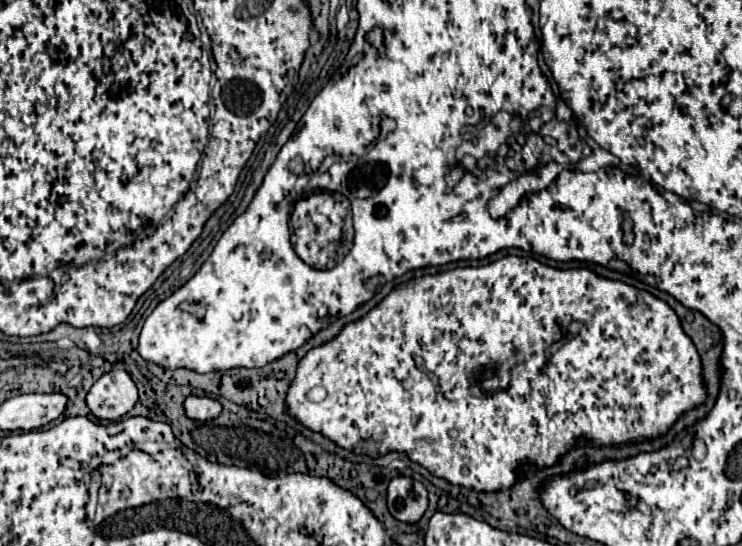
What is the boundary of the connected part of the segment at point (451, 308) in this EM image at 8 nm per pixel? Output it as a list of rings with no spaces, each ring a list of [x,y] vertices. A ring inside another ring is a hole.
[[[502,257],[480,267],[458,267],[440,275],[428,275],[394,289],[376,309],[356,323],[346,325],[340,335],[312,351],[300,361],[298,375],[288,391],[288,413],[312,431],[320,431],[336,445],[380,457],[388,451],[404,451],[408,457],[424,465],[432,475],[454,485],[476,491],[508,489],[516,481],[516,467],[532,461],[540,467],[554,465],[558,457],[572,447],[576,437],[586,437],[594,445],[620,445],[628,441],[648,439],[666,433],[672,423],[694,405],[702,403],[706,391],[700,377],[700,357],[690,337],[682,331],[676,313],[648,291],[640,291],[620,281],[610,281],[594,275],[588,269],[554,269],[530,257]],[[322,385],[328,395],[320,403],[312,403],[306,395],[312,387]]]

